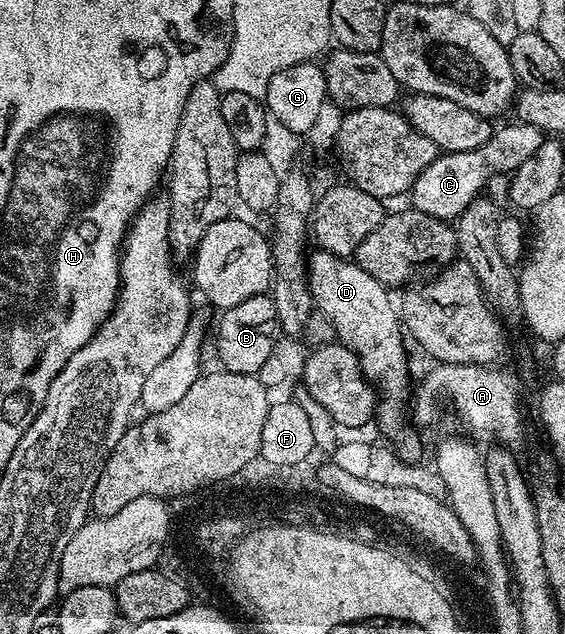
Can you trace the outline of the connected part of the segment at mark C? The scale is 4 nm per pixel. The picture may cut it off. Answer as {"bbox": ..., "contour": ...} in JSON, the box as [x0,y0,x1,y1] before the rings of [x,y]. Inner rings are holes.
{"bbox":[411,122,547,221],"contour":[[[511,122],[498,127],[483,146],[466,152],[446,152],[438,158],[413,183],[411,197],[412,207],[418,212],[426,212],[439,220],[456,221],[471,202],[486,191],[495,174],[509,174],[531,158],[547,139],[546,133],[533,125]]]}

